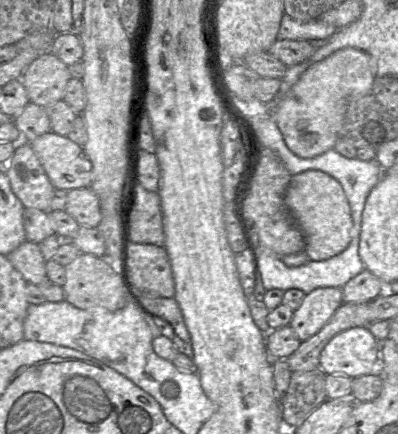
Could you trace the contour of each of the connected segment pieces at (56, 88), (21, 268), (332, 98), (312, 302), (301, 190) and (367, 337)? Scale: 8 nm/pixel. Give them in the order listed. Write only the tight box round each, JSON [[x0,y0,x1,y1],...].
[[21,53,70,108],[5,240,47,285],[273,47,377,159],[290,287,343,342],[284,170,353,260],[319,326,380,378]]

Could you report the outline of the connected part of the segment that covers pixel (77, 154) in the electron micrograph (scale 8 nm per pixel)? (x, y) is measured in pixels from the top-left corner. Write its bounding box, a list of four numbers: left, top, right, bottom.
[30,131,92,189]

